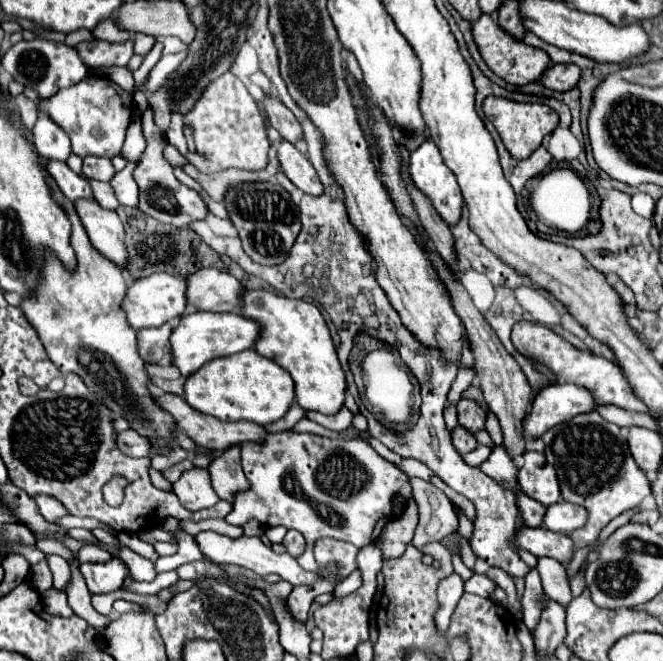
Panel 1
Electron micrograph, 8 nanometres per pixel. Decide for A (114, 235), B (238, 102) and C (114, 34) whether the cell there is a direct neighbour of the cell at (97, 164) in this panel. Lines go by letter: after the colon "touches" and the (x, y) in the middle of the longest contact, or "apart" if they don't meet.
A: apart
B: apart
C: apart

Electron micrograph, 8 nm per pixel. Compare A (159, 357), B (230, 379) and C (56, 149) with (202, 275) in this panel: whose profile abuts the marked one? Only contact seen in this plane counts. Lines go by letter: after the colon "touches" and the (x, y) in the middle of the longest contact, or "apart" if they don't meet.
A: apart
B: apart
C: apart

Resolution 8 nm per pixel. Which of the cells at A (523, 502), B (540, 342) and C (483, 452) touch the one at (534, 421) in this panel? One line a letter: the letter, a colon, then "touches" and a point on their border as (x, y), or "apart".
A: apart
B: touches (583, 388)
C: apart

